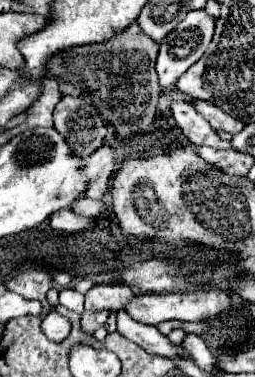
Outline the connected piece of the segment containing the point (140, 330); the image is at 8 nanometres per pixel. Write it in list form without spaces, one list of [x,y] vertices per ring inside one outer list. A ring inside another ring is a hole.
[[[124,310],[116,312],[116,330],[118,330],[122,336],[126,336],[128,340],[132,340],[132,342],[136,342],[138,346],[142,346],[142,348],[144,348],[146,352],[150,352],[150,354],[158,354],[158,356],[162,354],[162,356],[172,356],[172,358],[174,358],[176,354],[184,356],[182,348],[180,348],[180,346],[172,346],[172,344],[168,342],[168,338],[156,330],[156,326],[138,324],[138,322],[134,322]]]

